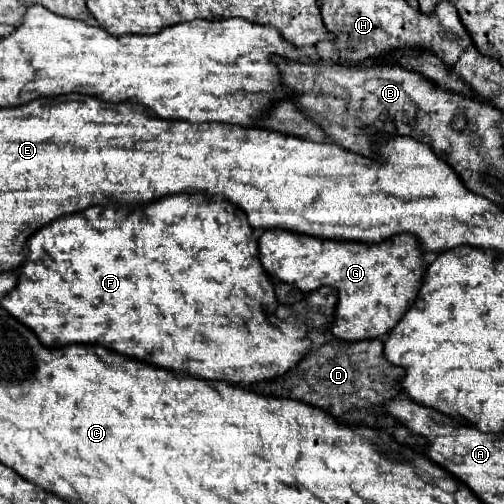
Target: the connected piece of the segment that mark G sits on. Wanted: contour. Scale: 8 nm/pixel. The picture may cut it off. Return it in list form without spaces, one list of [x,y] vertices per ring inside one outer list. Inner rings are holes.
[[[267,230],[259,238],[259,260],[269,276],[293,284],[301,292],[313,292],[321,286],[335,288],[339,300],[331,330],[337,338],[351,342],[387,334],[415,300],[425,270],[419,244],[409,234],[399,234],[379,244],[361,244],[325,242],[323,238],[289,234],[285,230]]]

